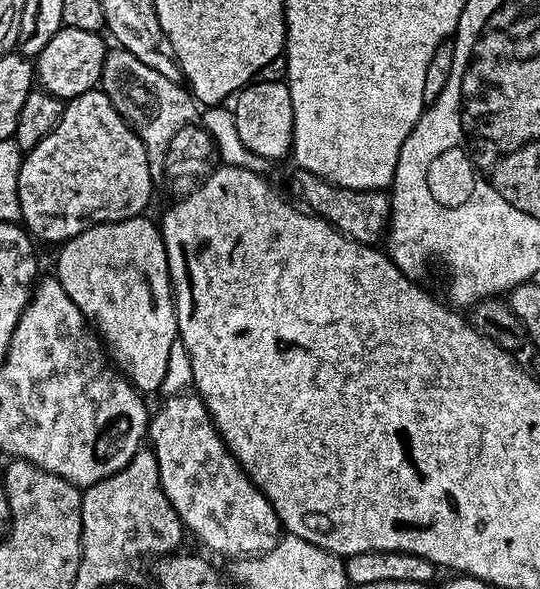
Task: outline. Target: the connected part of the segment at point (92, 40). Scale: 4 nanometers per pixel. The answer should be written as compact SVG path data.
M60 28L57 34L53 34L53 38L49 38L45 50L34 57L33 72L37 77L38 87L64 102L92 91L99 84L103 63L109 51L108 45L103 45L102 38L98 32Z

